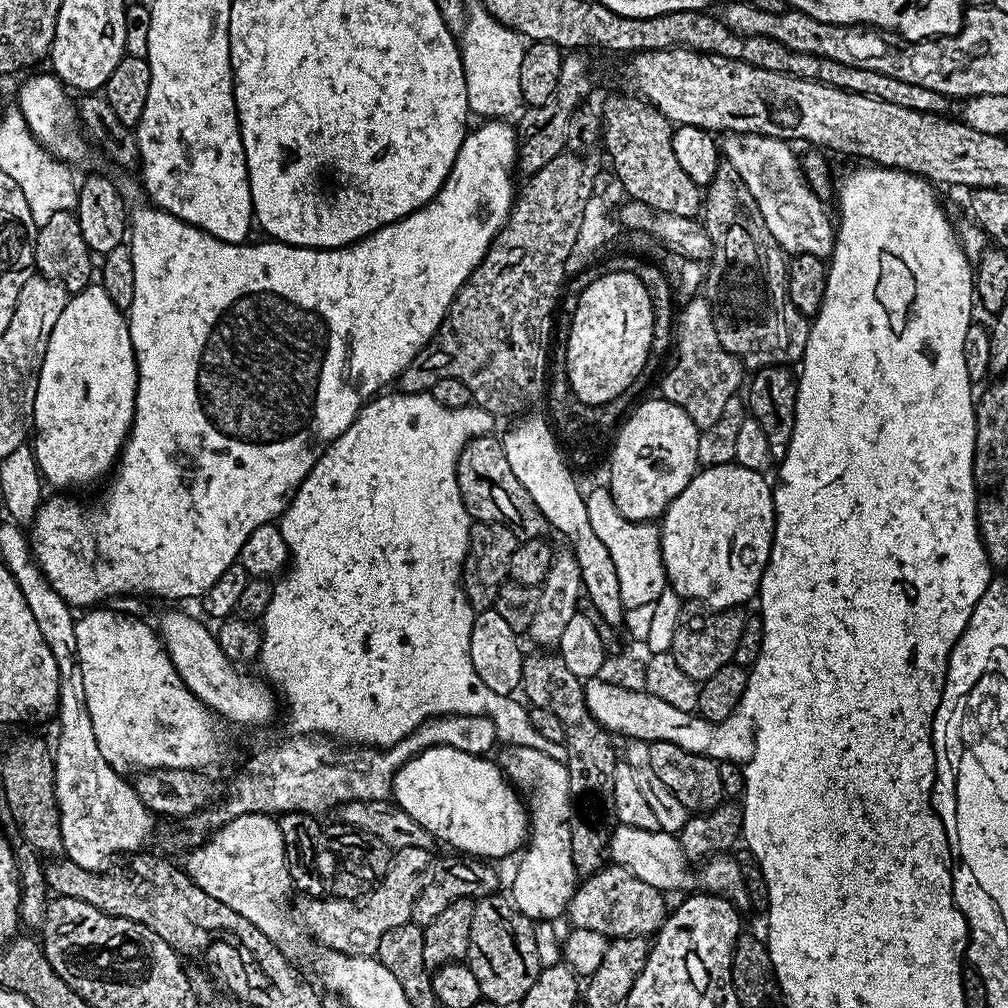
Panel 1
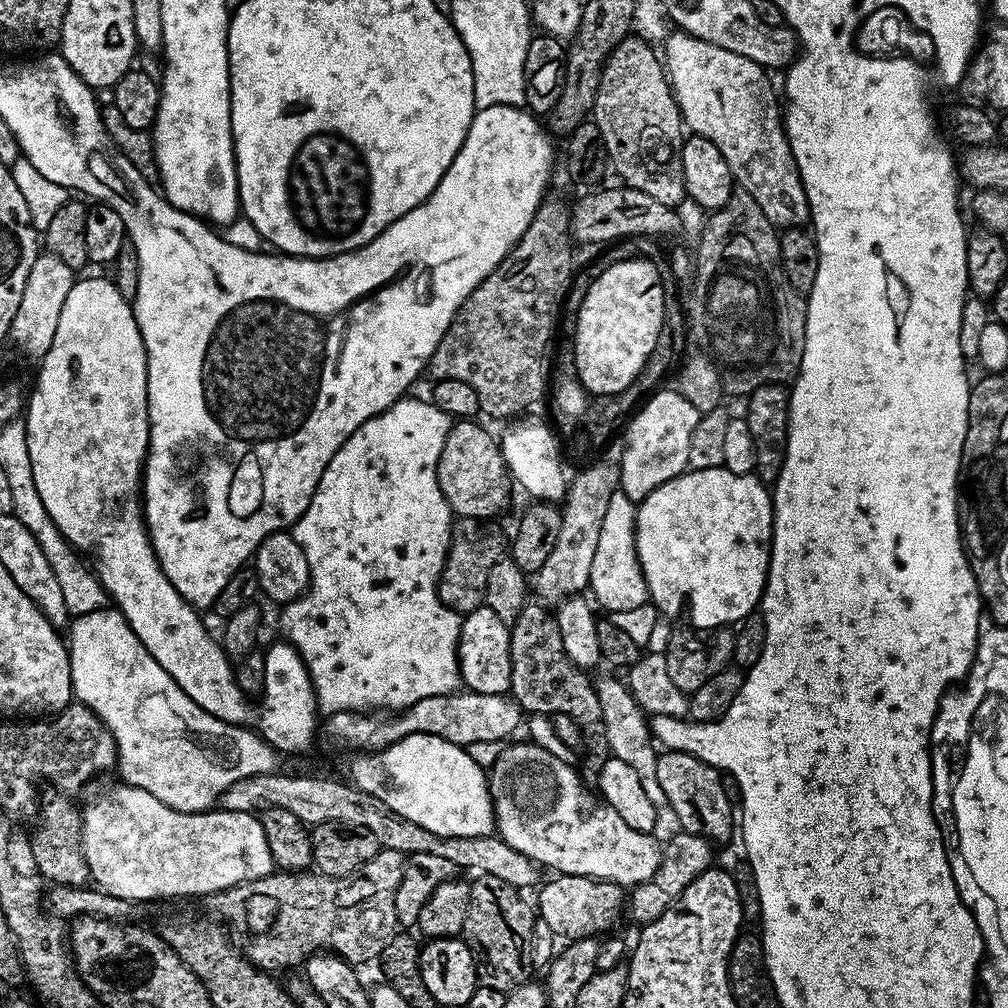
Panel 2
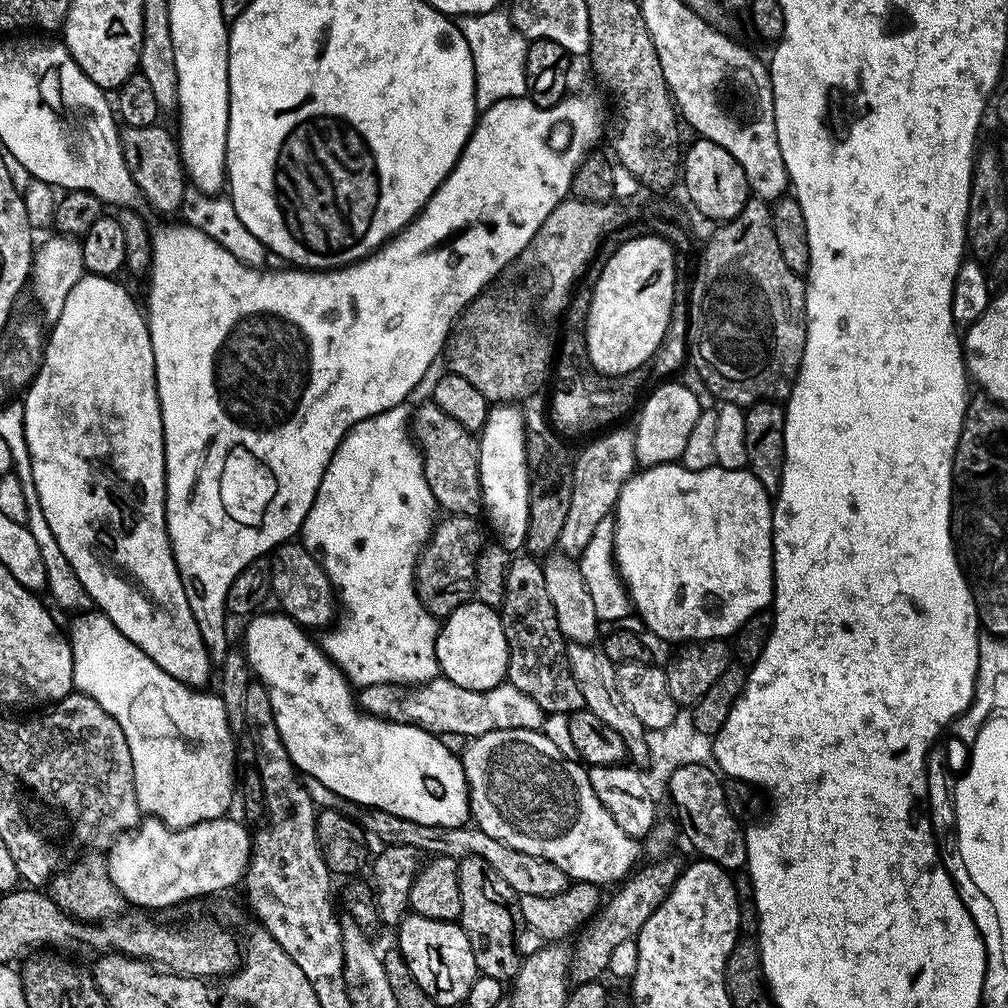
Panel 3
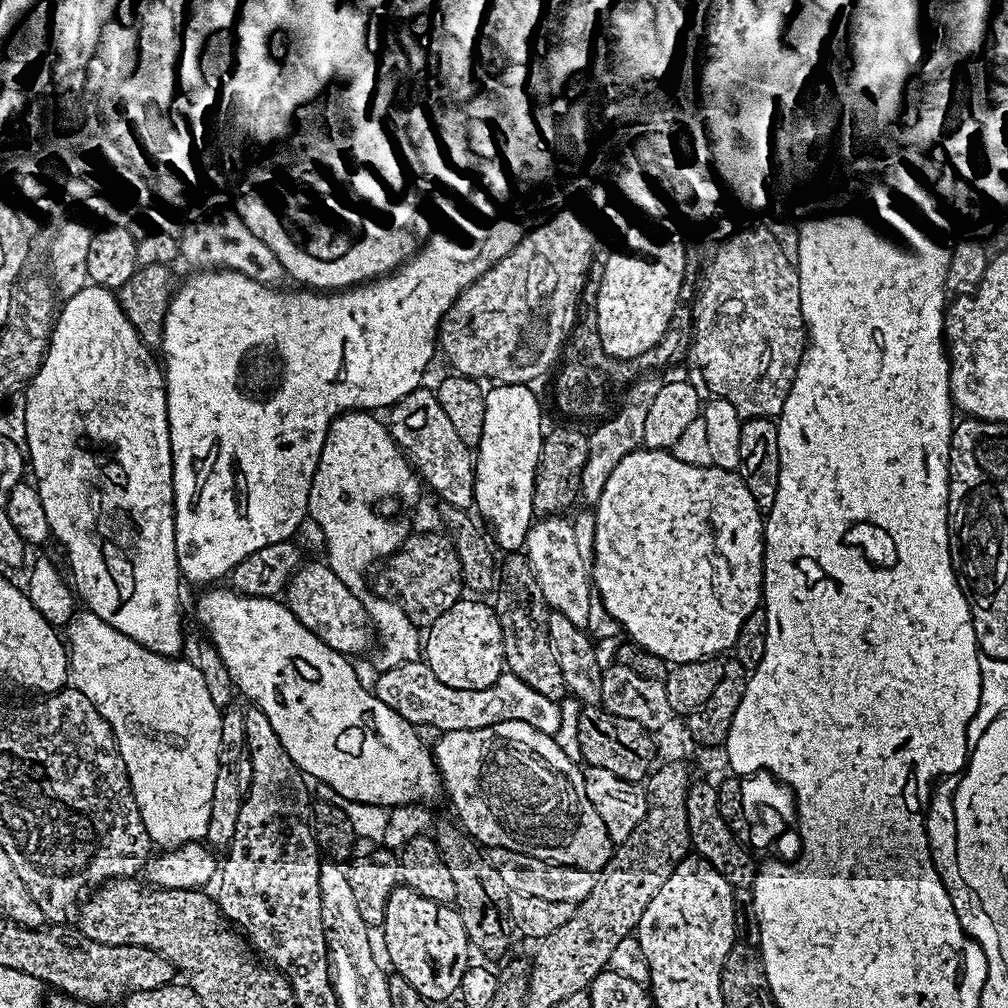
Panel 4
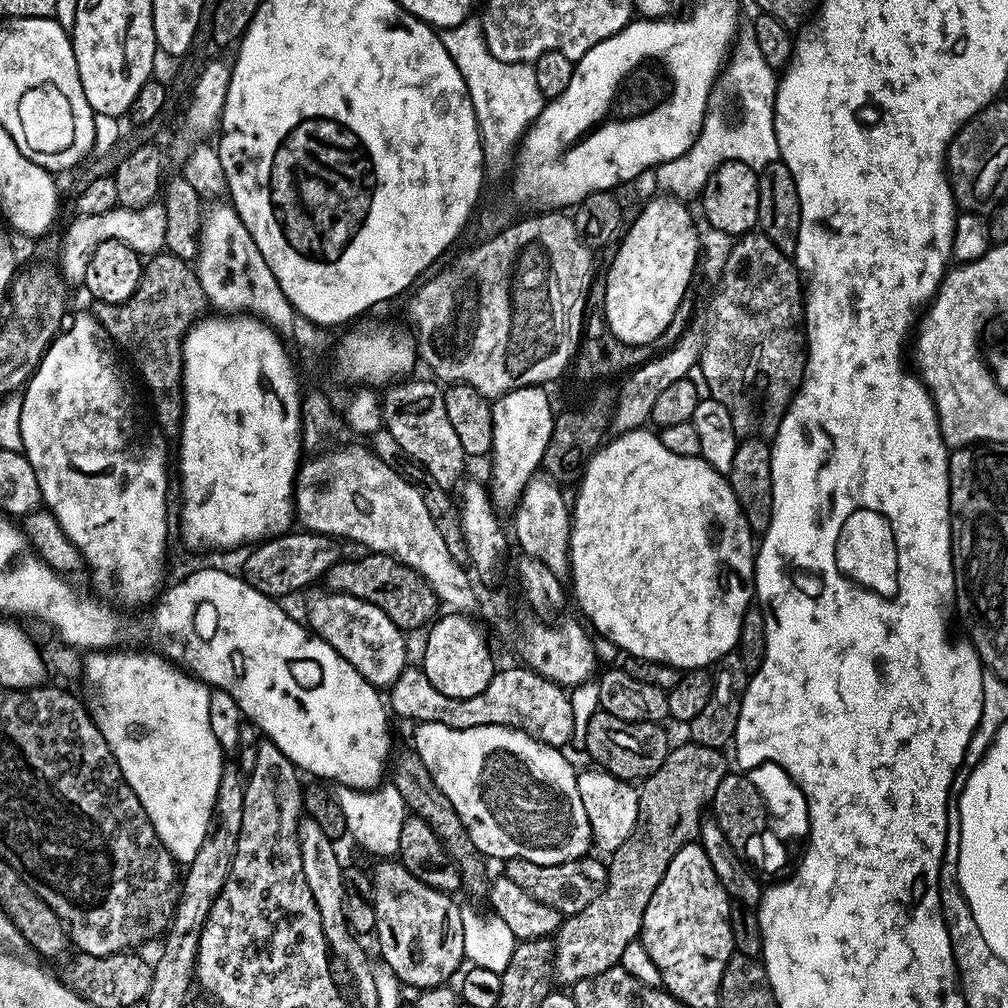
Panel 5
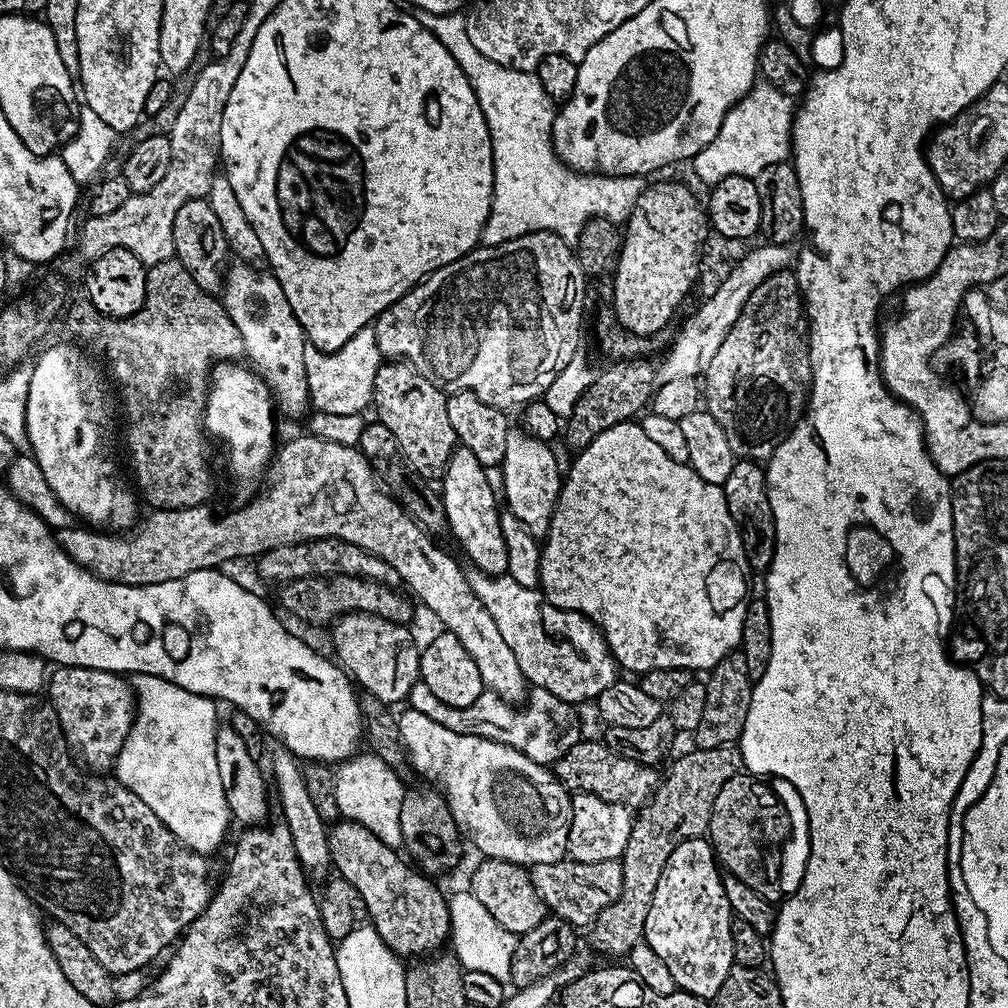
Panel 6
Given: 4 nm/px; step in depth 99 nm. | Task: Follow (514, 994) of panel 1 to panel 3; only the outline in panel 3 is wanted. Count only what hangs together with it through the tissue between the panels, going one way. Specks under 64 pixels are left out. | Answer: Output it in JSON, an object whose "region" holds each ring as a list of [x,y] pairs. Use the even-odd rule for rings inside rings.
{"region":[[[467,856],[459,861],[458,890],[462,894],[459,925],[474,950],[474,962],[481,976],[511,981],[522,963],[522,952],[516,949],[516,924],[518,925],[518,897],[514,889],[494,871],[486,858]]]}

